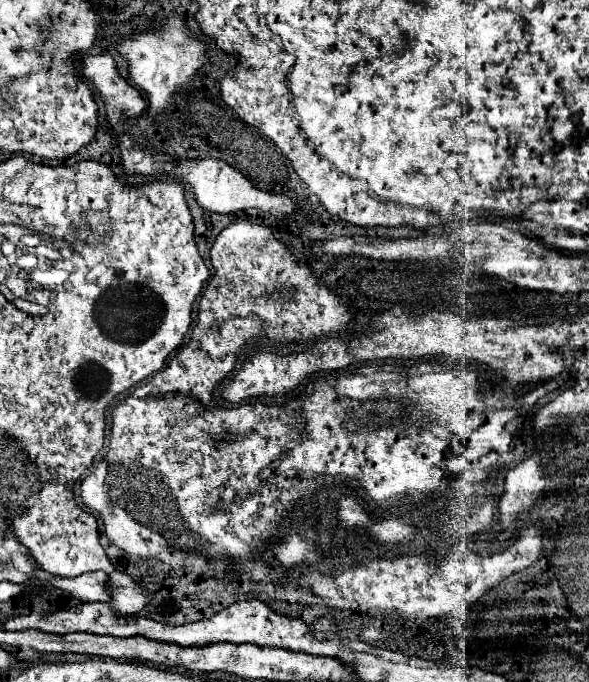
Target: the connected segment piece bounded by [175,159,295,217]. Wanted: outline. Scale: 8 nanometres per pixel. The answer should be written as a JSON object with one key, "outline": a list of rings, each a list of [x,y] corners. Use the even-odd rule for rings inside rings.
{"outline":[[[195,159],[185,165],[185,171],[175,165],[175,175],[181,175],[183,183],[189,183],[193,187],[197,203],[205,211],[215,211],[215,213],[235,213],[243,209],[263,209],[263,211],[273,211],[273,213],[283,213],[287,217],[295,217],[295,203],[285,197],[285,195],[273,195],[267,191],[259,191],[253,187],[237,169],[231,165],[219,161],[219,159]]]}

